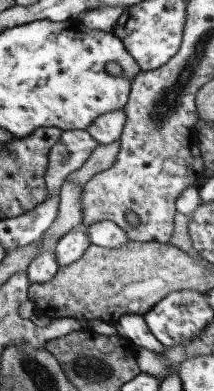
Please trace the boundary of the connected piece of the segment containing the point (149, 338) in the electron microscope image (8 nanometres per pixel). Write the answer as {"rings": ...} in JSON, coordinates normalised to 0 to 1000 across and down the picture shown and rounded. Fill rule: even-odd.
{"rings":[[[589,801],[542,826],[551,854],[607,867],[645,893],[687,890],[696,898],[757,905],[766,882],[706,852],[668,806]]]}

